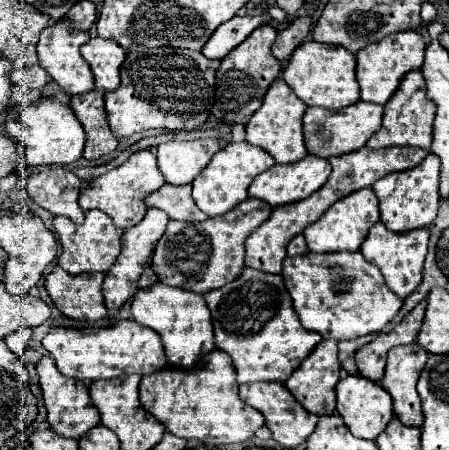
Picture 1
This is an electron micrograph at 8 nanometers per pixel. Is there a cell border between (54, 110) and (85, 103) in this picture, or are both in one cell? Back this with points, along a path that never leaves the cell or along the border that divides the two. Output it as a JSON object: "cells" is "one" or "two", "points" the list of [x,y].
{"cells":"two","points":[[70,104],[86,133],[86,143],[82,156]]}

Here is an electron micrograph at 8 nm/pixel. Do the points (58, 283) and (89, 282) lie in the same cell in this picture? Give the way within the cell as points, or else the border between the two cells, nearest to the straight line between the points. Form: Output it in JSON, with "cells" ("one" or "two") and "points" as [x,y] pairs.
{"cells":"one","points":[[72,284]]}

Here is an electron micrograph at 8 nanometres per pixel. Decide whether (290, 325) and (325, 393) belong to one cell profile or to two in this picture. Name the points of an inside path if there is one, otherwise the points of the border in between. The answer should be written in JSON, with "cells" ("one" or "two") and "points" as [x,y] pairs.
{"cells":"two","points":[[285,384],[285,381],[291,377],[295,369],[302,365],[302,362],[324,338]]}

